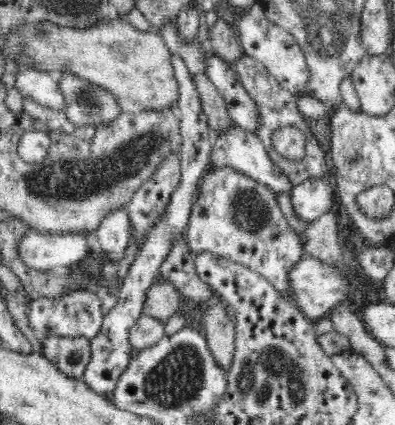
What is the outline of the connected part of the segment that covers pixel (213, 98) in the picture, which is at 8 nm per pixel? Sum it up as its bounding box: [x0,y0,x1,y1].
[192,73,233,134]

